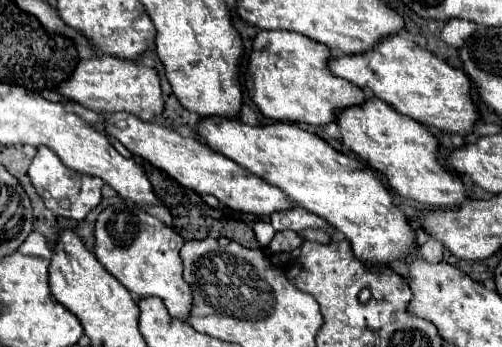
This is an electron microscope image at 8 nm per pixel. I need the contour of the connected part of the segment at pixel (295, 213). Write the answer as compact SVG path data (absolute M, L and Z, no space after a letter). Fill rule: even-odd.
M295 206L291 210L273 212L269 218L271 218L271 224L273 224L275 230L299 232L299 230L307 230L307 228L325 228L325 230L329 230L329 234L333 234L333 228L323 218L307 212L301 206Z

